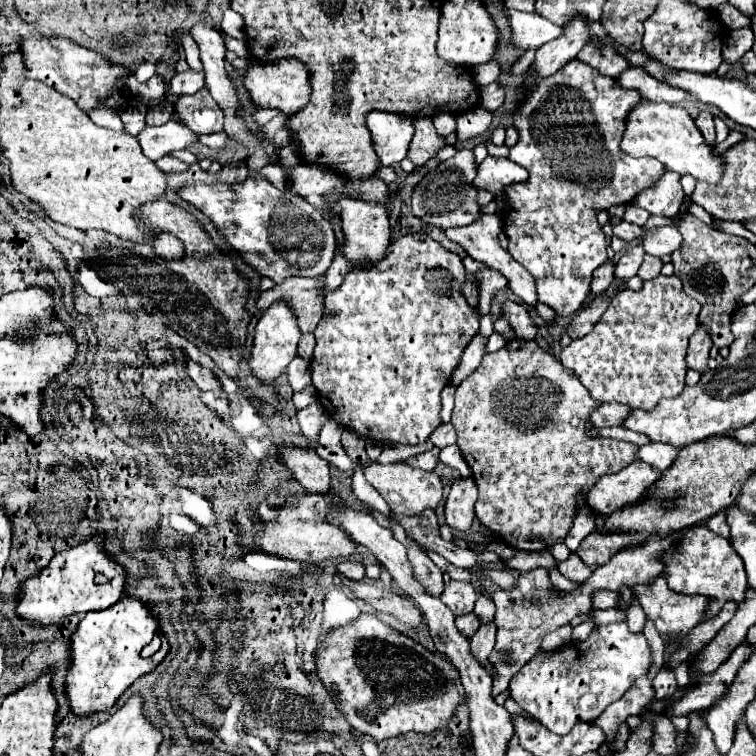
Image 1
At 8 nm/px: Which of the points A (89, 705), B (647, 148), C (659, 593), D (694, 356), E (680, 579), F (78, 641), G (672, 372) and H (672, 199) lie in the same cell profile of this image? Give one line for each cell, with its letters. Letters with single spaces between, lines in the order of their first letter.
A F
B
C
D
E
G
H

